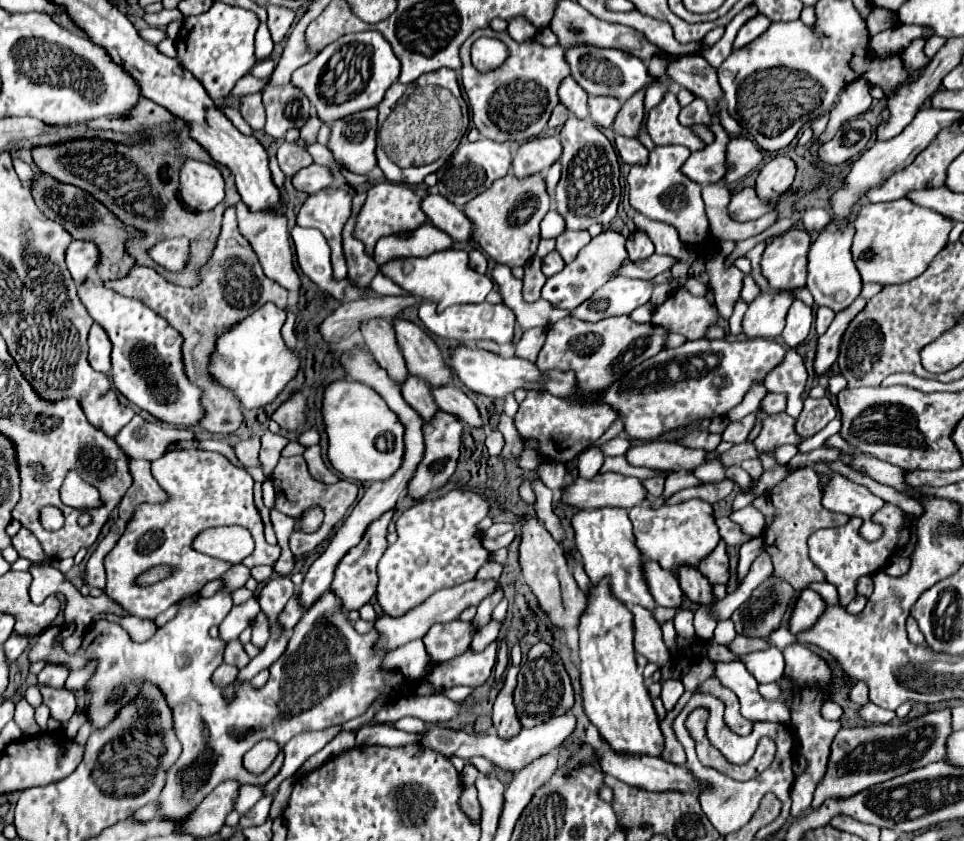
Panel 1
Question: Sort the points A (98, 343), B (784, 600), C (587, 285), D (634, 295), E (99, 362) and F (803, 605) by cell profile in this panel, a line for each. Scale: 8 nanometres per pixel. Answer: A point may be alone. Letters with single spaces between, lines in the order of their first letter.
A E
B
C
D
F

